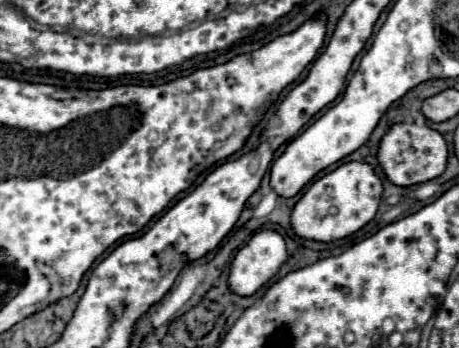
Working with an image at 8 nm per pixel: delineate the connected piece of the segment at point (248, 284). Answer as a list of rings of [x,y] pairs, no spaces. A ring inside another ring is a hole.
[[[261,231],[235,255],[229,287],[237,295],[253,295],[287,259],[285,239],[275,231]]]

